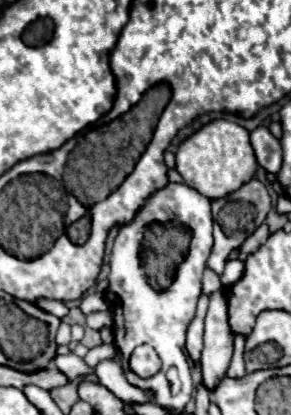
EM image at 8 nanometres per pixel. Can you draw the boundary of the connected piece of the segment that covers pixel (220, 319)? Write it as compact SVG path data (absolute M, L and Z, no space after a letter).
M222 290L210 294L210 306L204 326L204 350L202 350L202 382L214 388L226 374L234 350L234 332L228 324L228 300Z

